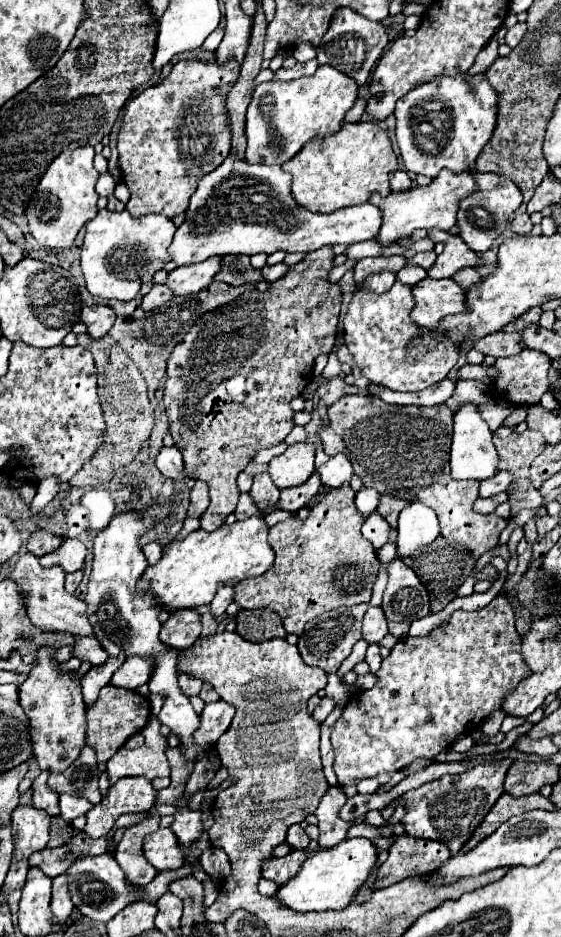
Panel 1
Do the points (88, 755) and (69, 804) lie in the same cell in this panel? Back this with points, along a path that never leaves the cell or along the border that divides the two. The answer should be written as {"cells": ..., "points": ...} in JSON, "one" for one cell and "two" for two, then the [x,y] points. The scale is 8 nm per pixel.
{"cells":"two","points":[[59,796],[63,794],[76,795],[76,797],[88,799],[94,805]]}

